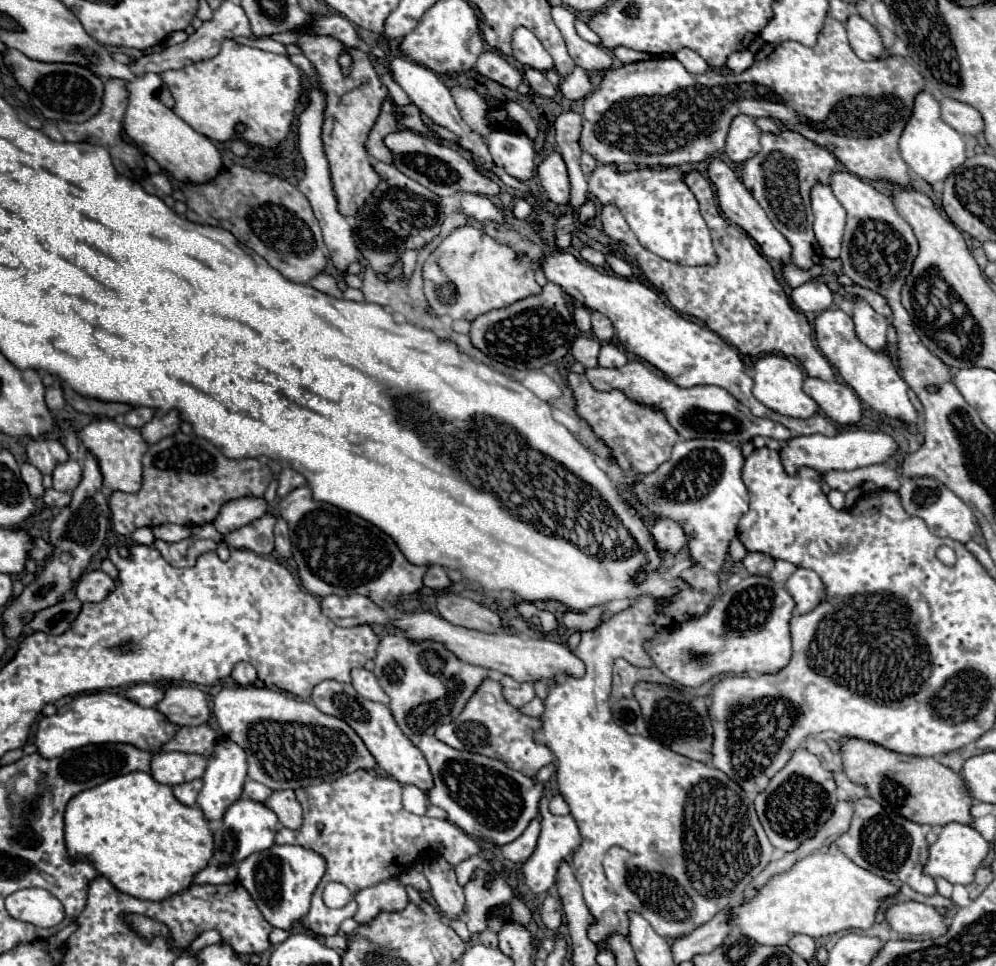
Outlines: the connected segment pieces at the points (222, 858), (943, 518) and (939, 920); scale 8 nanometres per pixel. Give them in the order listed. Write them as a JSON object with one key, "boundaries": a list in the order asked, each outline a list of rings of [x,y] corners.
{"boundaries":[[[[239,798],[237,802],[233,802],[227,808],[227,812],[223,816],[223,826],[225,826],[225,836],[231,838],[231,840],[221,840],[221,828],[215,832],[215,860],[217,860],[219,866],[239,864],[249,854],[273,846],[277,826],[279,826],[279,818],[263,802],[249,800],[249,798]]],[[[903,478],[899,494],[901,494],[903,508],[907,510],[907,514],[923,518],[935,536],[951,538],[961,544],[965,544],[973,538],[977,526],[975,526],[975,516],[973,516],[971,508],[939,480],[935,480],[935,478]]],[[[921,902],[893,904],[885,916],[891,928],[907,940],[939,938],[949,930],[945,918],[933,906]]]]}

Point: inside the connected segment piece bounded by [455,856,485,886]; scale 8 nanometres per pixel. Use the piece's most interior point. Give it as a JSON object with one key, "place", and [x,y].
{"place":[463,870]}

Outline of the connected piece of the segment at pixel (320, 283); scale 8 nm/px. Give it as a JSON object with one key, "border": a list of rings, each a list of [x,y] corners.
{"border":[[[321,272],[319,276],[315,276],[309,284],[311,284],[315,290],[323,292],[323,294],[329,294],[329,296],[333,296],[333,298],[343,298],[341,290],[337,288],[337,282],[335,282],[329,274],[325,274],[325,272]]]}

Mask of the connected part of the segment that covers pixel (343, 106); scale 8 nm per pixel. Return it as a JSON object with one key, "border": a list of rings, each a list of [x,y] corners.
{"border":[[[303,32],[299,36],[299,48],[315,66],[319,74],[319,86],[327,94],[323,146],[325,146],[325,154],[331,166],[331,182],[333,182],[333,192],[337,196],[337,208],[343,216],[355,216],[357,210],[367,202],[367,198],[373,194],[373,190],[377,188],[381,180],[369,162],[365,142],[379,116],[381,102],[389,94],[365,52],[351,48],[353,72],[349,76],[343,76],[337,64],[337,56],[341,50],[345,50],[345,46],[339,40],[331,36],[315,36],[309,32]]]}

